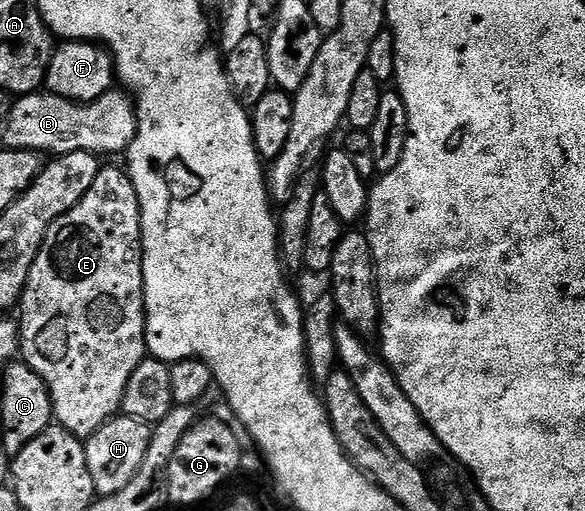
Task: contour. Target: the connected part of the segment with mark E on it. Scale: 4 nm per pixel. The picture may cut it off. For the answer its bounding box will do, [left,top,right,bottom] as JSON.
[18,167,146,438]

